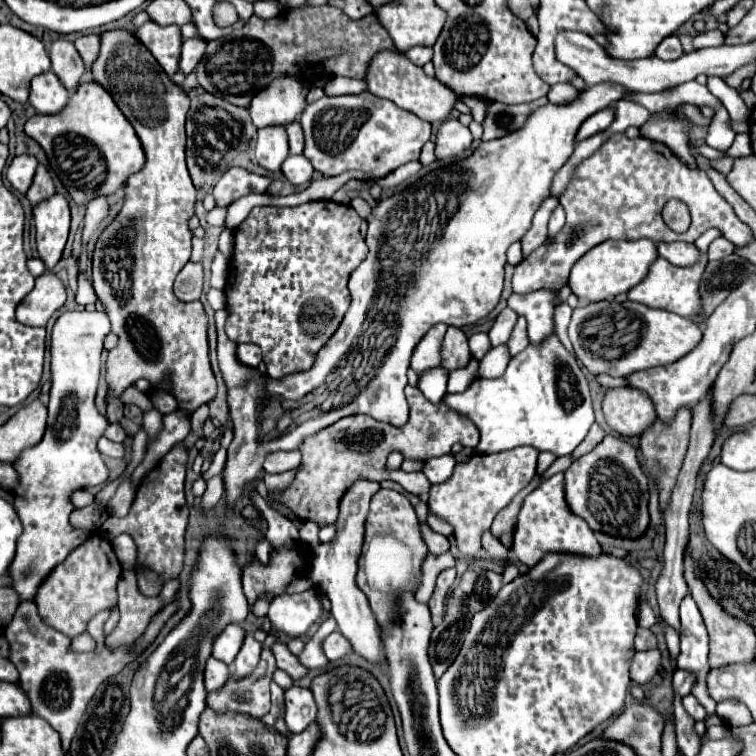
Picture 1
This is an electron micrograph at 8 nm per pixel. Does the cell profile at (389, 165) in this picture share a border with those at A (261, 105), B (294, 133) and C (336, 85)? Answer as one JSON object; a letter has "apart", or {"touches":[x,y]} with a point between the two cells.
{"A":{"touches":[302,111]},"B":{"touches":[303,135]},"C":{"touches":[346,94]}}

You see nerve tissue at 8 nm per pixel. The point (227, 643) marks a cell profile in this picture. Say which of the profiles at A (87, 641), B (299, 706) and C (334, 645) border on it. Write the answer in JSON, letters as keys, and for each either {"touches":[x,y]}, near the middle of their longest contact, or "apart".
{"A":"apart","B":"apart","C":"apart"}

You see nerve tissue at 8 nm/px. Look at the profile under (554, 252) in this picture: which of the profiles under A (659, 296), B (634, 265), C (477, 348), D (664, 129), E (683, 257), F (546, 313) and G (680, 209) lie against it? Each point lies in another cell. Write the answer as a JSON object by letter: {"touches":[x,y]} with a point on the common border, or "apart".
{"A":{"touches":[706,230]},"B":{"touches":[602,242]},"C":"apart","D":{"touches":[670,150]},"E":{"touches":[676,240]},"F":{"touches":[540,289]},"G":{"touches":[687,209]}}

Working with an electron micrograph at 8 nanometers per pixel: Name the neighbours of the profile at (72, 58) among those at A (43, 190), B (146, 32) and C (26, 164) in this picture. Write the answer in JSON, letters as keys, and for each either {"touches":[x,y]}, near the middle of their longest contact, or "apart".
{"A":"apart","B":"apart","C":"apart"}

